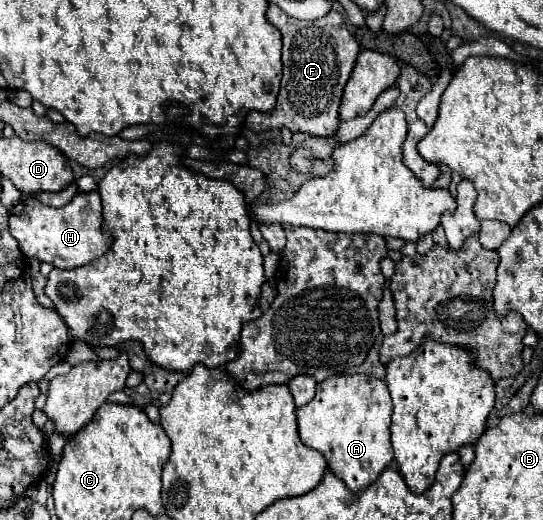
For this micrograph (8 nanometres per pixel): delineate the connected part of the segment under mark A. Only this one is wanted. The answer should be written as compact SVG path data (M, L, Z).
M336 375L318 383L312 403L296 411L300 441L324 455L328 469L346 483L350 491L372 485L390 465L394 451L390 445L392 399L386 383L374 375Z

